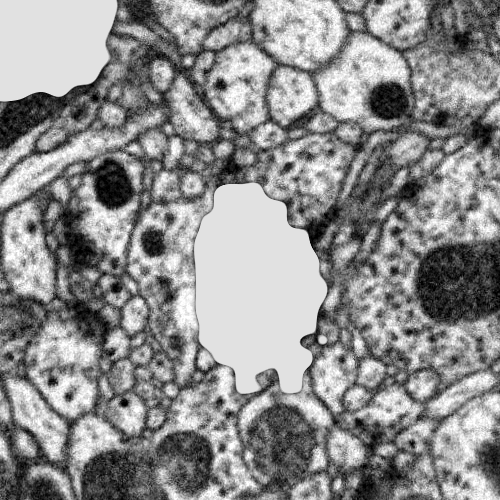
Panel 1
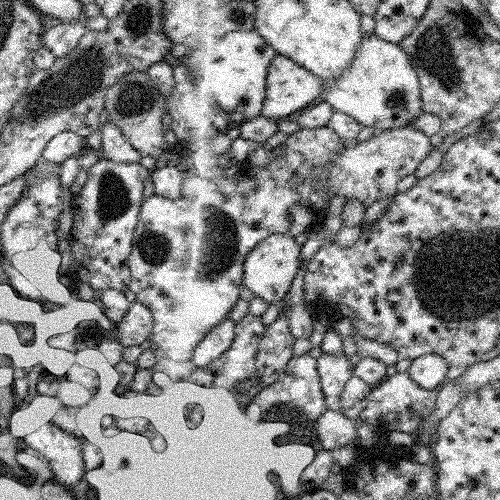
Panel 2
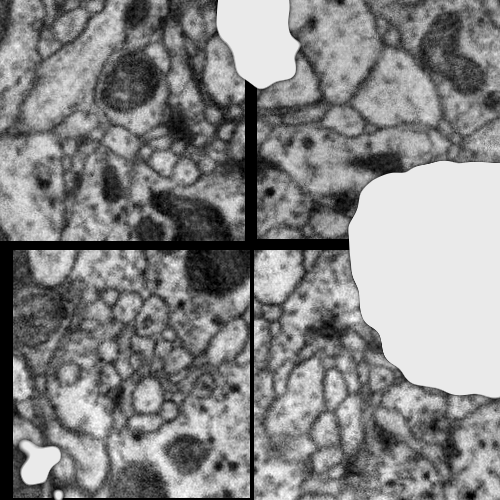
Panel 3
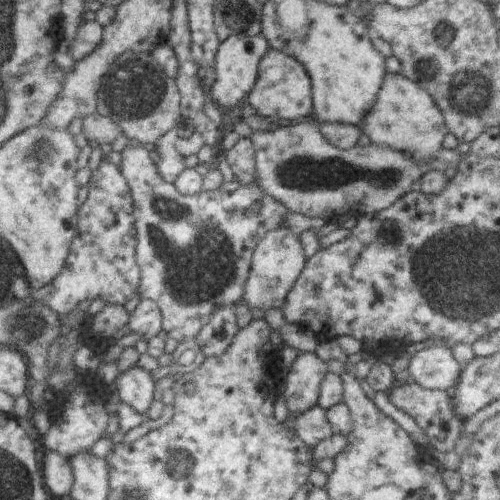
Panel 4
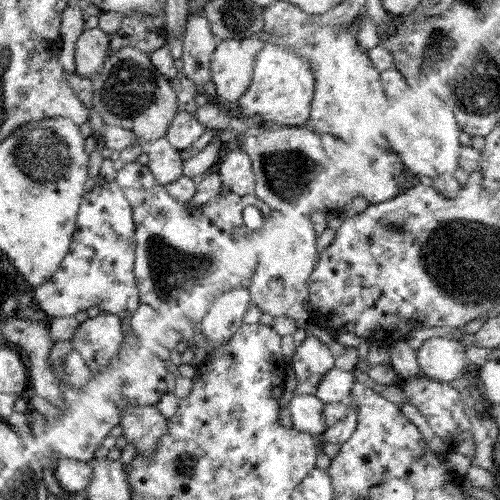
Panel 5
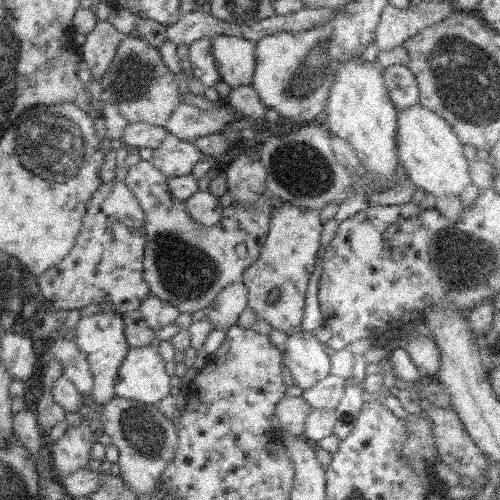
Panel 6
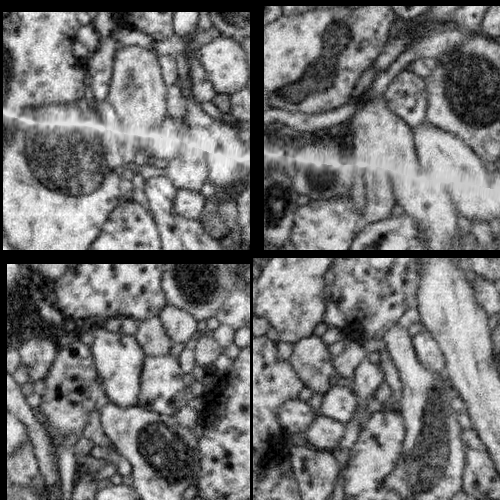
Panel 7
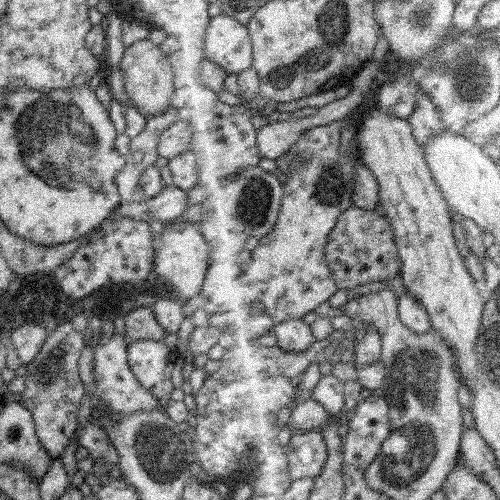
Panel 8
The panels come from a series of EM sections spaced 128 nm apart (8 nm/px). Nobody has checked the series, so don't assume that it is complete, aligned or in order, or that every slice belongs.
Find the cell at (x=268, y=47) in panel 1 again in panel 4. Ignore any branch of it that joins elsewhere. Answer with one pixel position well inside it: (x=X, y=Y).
(x=346, y=73)

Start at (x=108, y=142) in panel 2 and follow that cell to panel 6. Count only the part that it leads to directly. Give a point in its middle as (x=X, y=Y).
(x=185, y=264)

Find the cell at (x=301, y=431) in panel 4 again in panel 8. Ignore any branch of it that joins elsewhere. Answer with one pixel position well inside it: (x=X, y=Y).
(x=274, y=393)

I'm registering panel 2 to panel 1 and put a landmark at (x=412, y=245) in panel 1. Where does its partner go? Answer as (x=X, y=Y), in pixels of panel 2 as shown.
(x=412, y=238)

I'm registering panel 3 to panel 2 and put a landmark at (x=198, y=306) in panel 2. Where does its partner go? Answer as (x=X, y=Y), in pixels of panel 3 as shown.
(x=214, y=311)

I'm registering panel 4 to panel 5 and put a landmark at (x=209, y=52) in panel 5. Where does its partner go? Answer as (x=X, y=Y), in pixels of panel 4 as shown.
(x=214, y=47)

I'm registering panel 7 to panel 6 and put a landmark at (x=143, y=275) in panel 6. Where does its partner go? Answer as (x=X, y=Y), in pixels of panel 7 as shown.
(x=158, y=290)

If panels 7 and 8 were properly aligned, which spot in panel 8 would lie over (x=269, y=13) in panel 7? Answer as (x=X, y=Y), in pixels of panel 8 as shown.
(x=263, y=1)

